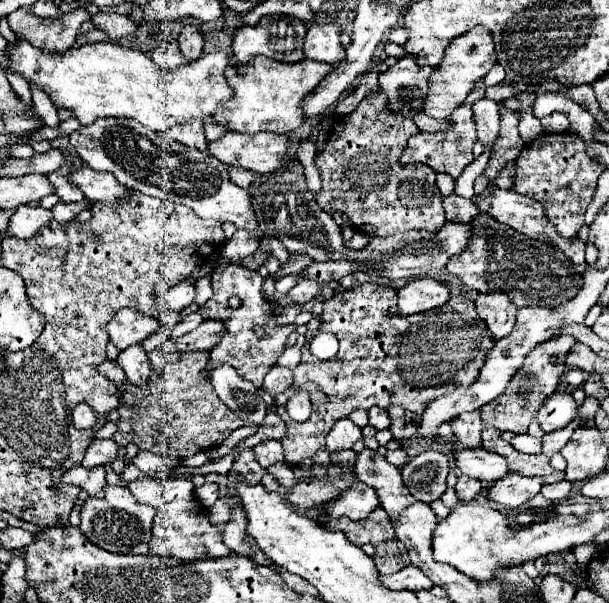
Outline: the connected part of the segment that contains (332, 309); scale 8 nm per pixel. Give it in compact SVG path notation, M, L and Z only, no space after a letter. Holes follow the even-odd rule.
M370 281L360 283L350 291L334 293L328 301L324 301L322 321L324 325L320 327L320 331L330 331L340 341L336 357L328 361L316 359L310 353L310 341L308 341L302 347L302 363L294 367L292 387L274 399L274 403L278 405L278 415L288 427L288 433L282 439L282 447L284 447L284 461L290 467L300 467L304 465L302 461L316 457L316 453L324 445L326 433L332 429L332 423L336 423L342 417L348 417L356 409L370 409L374 405L382 407L390 415L392 423L388 429L392 431L392 437L396 441L408 441L416 433L416 423L420 423L424 407L432 399L452 393L456 387L472 385L476 381L476 375L480 373L480 367L484 367L486 357L496 345L496 339L490 335L488 325L478 317L474 301L470 297L458 295L432 311L412 317L400 317L396 311L396 291ZM298 391L306 391L312 401L312 415L304 423L292 421L286 413L288 397Z

